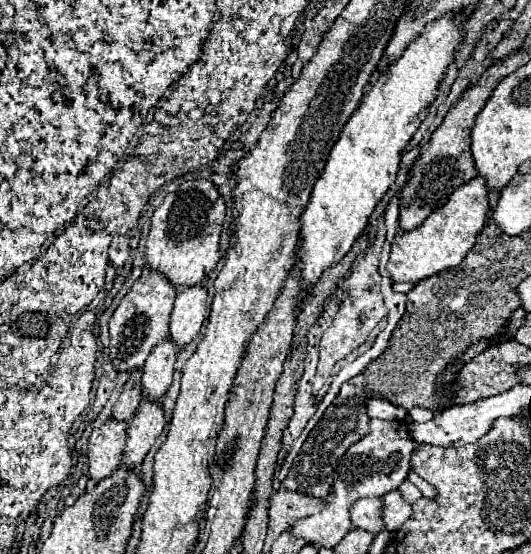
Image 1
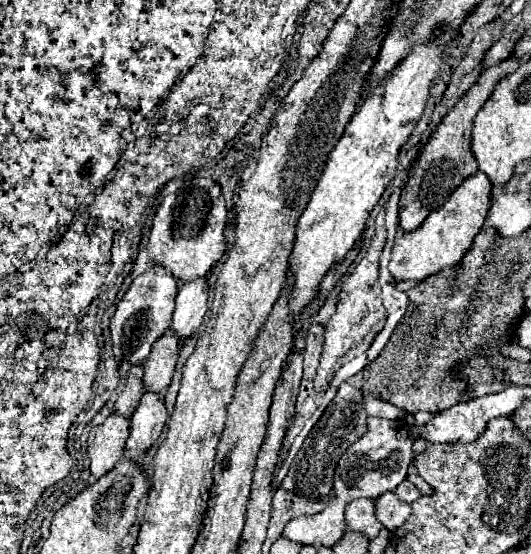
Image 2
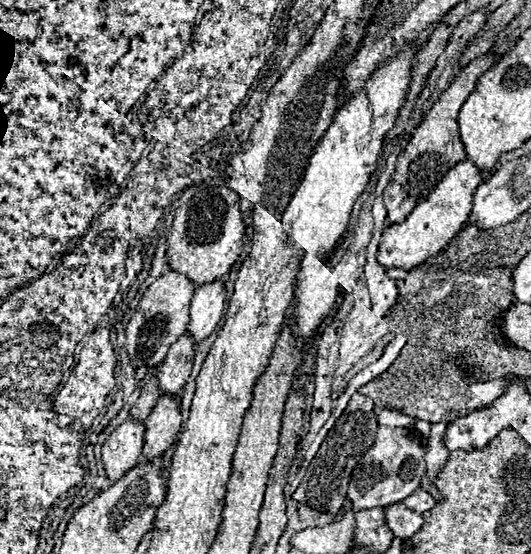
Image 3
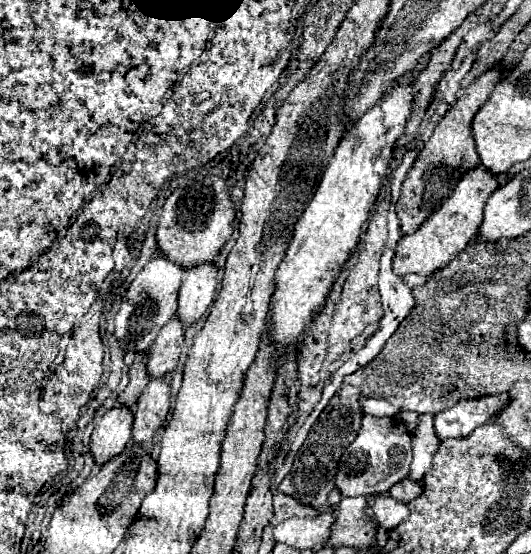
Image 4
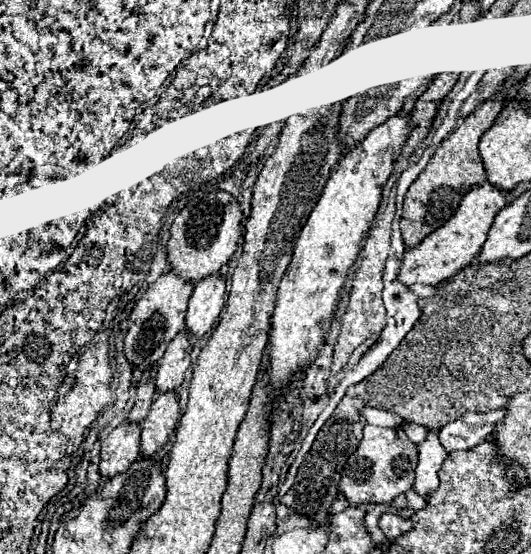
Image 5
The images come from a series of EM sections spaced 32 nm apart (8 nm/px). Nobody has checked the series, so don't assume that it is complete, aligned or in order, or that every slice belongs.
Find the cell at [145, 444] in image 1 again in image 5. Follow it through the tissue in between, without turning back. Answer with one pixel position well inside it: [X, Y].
[164, 413]

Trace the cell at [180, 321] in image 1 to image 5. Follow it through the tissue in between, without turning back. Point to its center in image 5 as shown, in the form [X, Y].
[207, 300]

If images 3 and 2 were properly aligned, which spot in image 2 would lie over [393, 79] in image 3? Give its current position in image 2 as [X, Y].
[406, 89]

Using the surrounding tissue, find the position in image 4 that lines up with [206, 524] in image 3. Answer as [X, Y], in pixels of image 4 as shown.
[193, 514]

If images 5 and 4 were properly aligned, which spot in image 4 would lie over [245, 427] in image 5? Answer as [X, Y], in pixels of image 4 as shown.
[240, 411]

